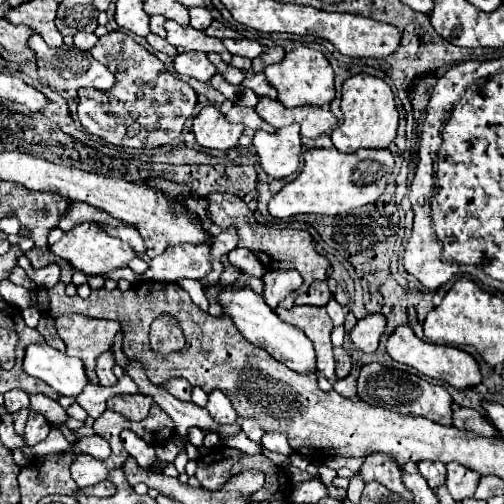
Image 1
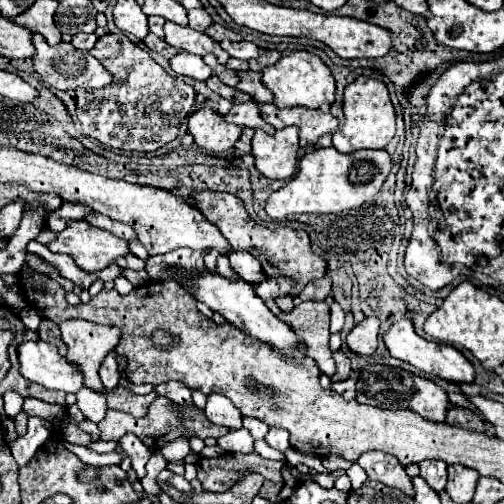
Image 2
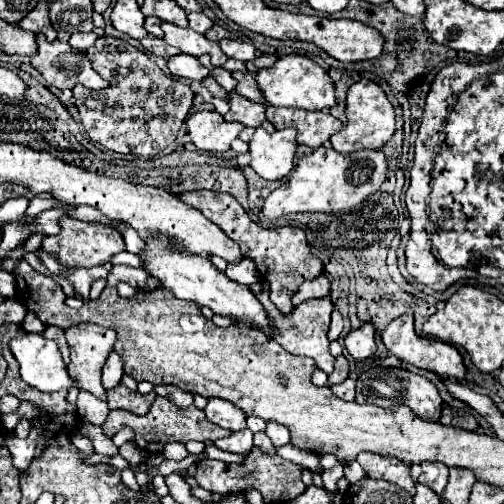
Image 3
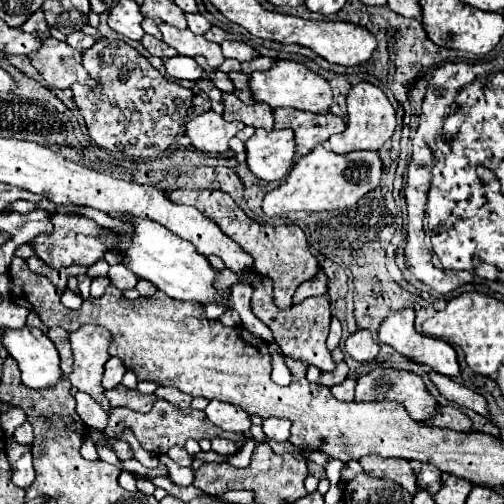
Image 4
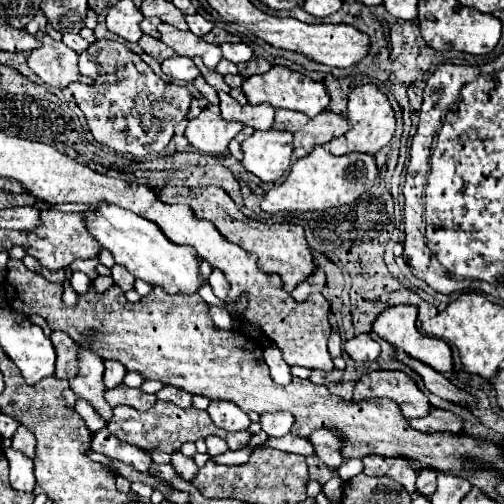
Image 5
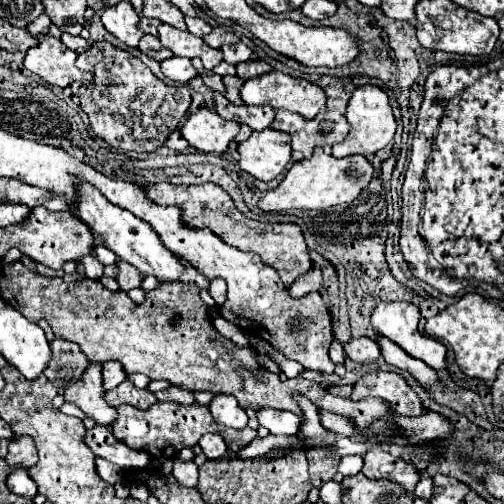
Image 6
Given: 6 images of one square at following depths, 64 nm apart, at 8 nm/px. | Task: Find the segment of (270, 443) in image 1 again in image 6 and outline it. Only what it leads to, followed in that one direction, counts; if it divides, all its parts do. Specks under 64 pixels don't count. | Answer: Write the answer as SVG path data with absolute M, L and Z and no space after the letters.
M272 408L258 410L258 422L260 426L268 428L268 432L274 436L298 434L298 426L300 426L300 418L294 412L272 410Z

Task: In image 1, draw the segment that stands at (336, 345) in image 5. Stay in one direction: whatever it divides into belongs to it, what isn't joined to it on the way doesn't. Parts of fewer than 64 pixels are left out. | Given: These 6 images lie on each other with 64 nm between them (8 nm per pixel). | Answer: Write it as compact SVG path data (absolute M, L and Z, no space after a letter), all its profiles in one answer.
M334 298L326 304L326 310L328 310L328 314L330 314L334 326L340 326L340 324L344 322L344 310L342 310L342 306L340 306Z

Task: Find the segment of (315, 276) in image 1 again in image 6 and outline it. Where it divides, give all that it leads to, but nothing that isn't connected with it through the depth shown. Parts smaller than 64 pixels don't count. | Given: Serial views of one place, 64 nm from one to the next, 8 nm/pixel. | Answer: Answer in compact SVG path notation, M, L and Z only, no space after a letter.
M160 182L160 184L152 184L146 188L148 196L156 202L156 204L164 204L164 206L180 206L184 212L184 222L190 224L192 228L212 228L212 232L216 232L226 244L240 248L242 252L254 252L262 258L262 262L266 266L272 266L284 286L292 284L292 276L296 276L296 280L300 276L304 276L308 272L308 268L312 268L312 260L304 242L304 234L300 230L300 226L296 224L262 224L256 220L248 220L232 202L232 198L216 184L202 184L202 186L176 186L176 184L168 184L168 182Z

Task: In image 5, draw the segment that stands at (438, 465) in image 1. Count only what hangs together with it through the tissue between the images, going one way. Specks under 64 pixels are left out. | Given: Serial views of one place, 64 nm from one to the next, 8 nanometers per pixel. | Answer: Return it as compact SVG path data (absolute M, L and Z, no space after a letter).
M422 468L418 472L418 478L416 481L416 490L424 496L432 496L436 492L437 487L437 473L432 468Z

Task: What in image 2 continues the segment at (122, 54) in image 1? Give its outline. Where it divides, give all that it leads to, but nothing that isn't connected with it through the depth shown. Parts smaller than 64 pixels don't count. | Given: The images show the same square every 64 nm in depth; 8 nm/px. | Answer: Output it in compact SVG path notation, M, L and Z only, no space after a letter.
M104 34L90 54L114 74L114 80L102 90L76 90L76 114L84 134L108 147L128 152L154 152L172 142L194 108L194 88L166 74L166 70L150 58L144 48L130 42L126 34Z

